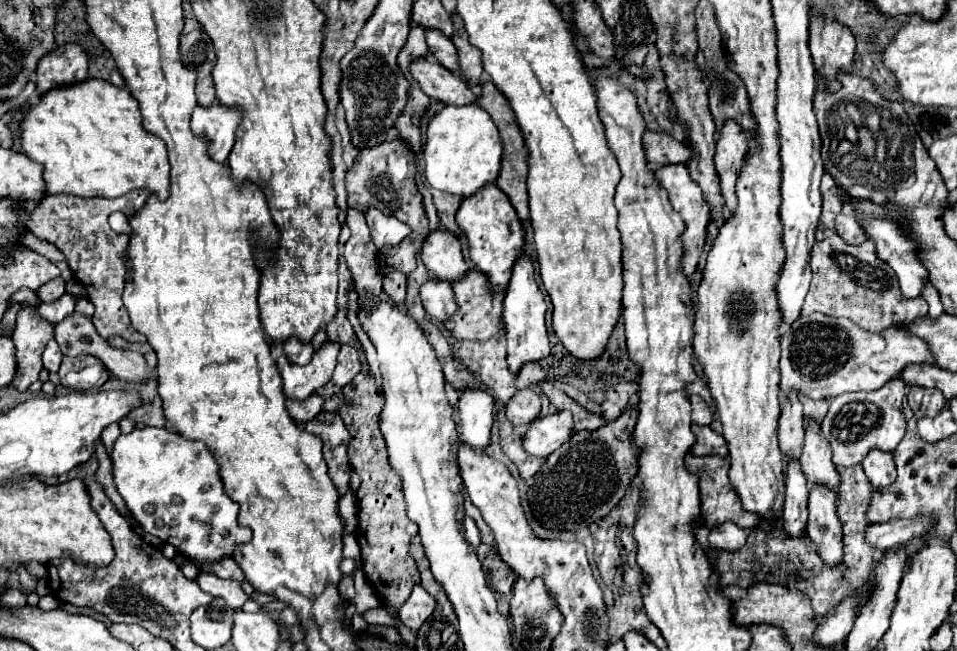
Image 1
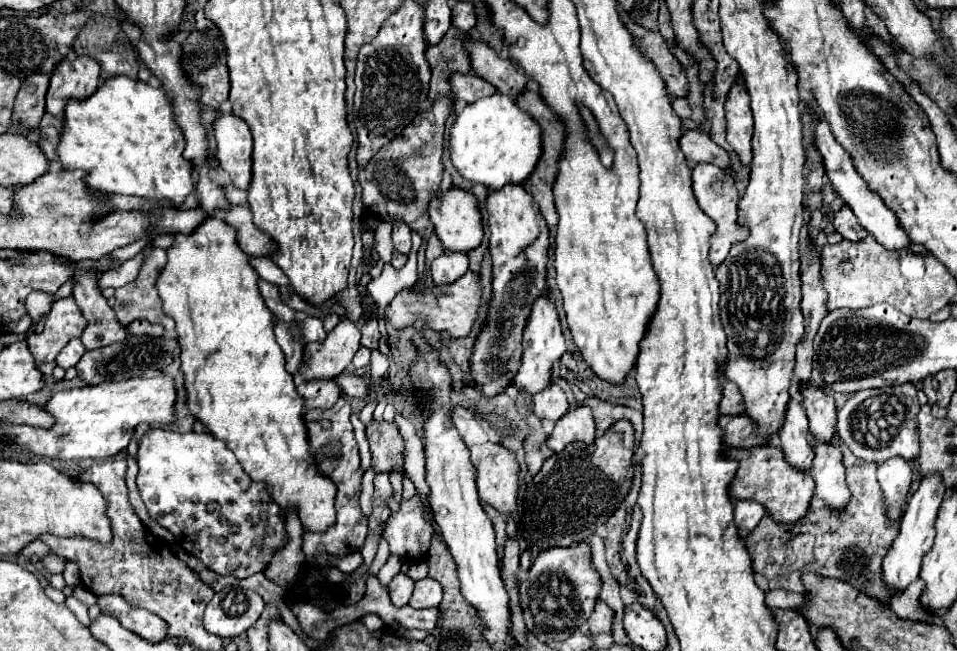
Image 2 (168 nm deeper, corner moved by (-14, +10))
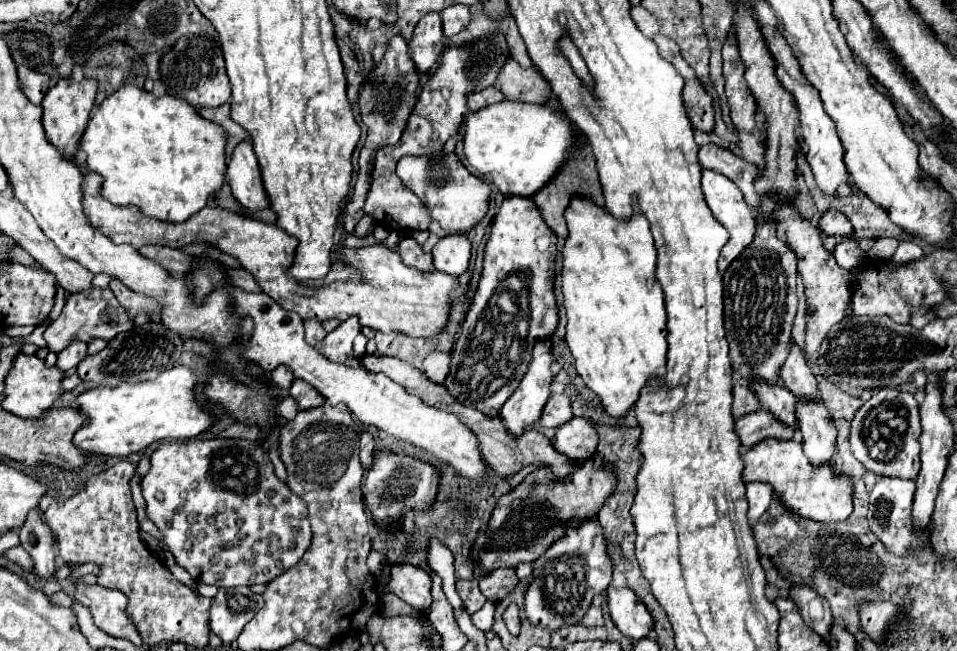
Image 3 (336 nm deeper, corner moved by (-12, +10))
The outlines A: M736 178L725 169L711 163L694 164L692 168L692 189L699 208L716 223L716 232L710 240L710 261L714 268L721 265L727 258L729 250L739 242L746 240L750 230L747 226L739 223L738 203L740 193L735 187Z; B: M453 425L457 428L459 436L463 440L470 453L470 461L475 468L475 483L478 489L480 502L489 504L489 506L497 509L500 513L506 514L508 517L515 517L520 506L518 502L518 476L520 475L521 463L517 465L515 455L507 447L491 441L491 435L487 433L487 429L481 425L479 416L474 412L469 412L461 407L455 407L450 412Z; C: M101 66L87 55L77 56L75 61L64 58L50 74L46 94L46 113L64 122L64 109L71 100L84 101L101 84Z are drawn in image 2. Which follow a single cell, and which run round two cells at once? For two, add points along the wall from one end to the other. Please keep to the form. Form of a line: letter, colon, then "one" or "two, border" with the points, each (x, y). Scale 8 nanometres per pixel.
A: one
B: one
C: one

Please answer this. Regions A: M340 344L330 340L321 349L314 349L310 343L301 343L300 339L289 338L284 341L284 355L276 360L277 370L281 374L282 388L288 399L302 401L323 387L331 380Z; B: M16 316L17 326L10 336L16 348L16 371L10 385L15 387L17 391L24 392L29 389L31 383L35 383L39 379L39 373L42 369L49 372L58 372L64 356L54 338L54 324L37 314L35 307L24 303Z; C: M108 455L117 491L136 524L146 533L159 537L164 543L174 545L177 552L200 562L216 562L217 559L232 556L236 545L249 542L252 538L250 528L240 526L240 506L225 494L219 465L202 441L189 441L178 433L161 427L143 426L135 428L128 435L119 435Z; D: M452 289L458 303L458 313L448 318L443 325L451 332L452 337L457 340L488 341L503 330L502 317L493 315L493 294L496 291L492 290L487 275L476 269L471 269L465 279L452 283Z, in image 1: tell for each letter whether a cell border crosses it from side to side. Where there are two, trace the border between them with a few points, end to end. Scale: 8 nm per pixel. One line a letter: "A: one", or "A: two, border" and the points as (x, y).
A: two, border (316, 350), (310, 359), (302, 365), (294, 364), (284, 354)
B: two, border (53, 338), (46, 343), (41, 354), (41, 362), (44, 368)
C: one
D: one

